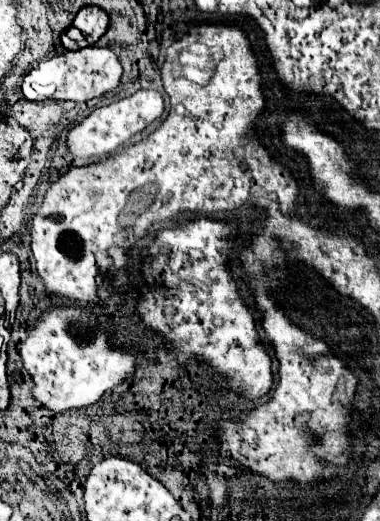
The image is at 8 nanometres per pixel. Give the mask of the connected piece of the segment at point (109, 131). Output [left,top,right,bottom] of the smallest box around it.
[66,91,164,159]

